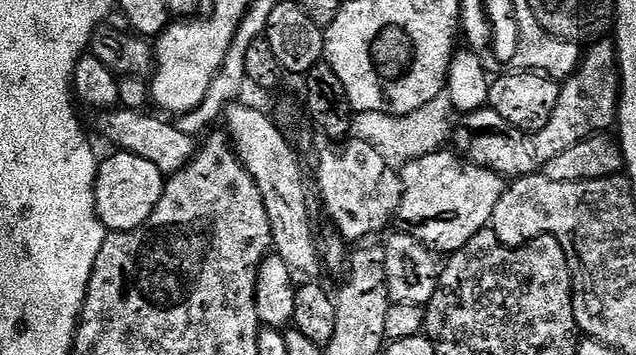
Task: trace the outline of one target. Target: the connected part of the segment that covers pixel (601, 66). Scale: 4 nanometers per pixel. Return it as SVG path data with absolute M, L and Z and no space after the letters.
M596 38L591 45L588 51L586 48L582 52L579 68L560 86L557 109L553 109L553 117L549 117L540 131L517 131L490 109L468 111L454 130L454 150L467 161L495 171L499 176L522 177L540 174L557 153L565 153L565 149L581 140L600 134L601 129L606 128L603 126L607 119L614 120L617 115L612 99L617 91L617 56L614 38Z

